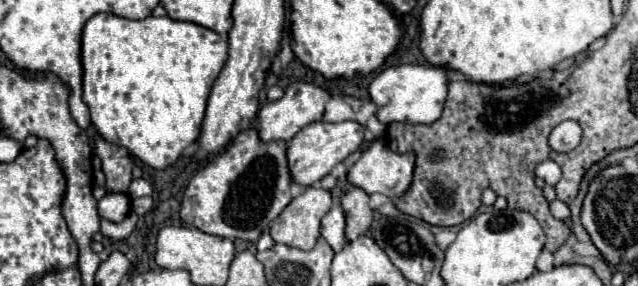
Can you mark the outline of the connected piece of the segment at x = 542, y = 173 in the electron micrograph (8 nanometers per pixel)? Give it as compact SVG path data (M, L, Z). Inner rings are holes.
M545 160L545 162L537 164L537 168L535 168L535 176L541 178L545 184L555 186L555 184L559 182L559 178L561 178L561 168L559 168L553 160Z

